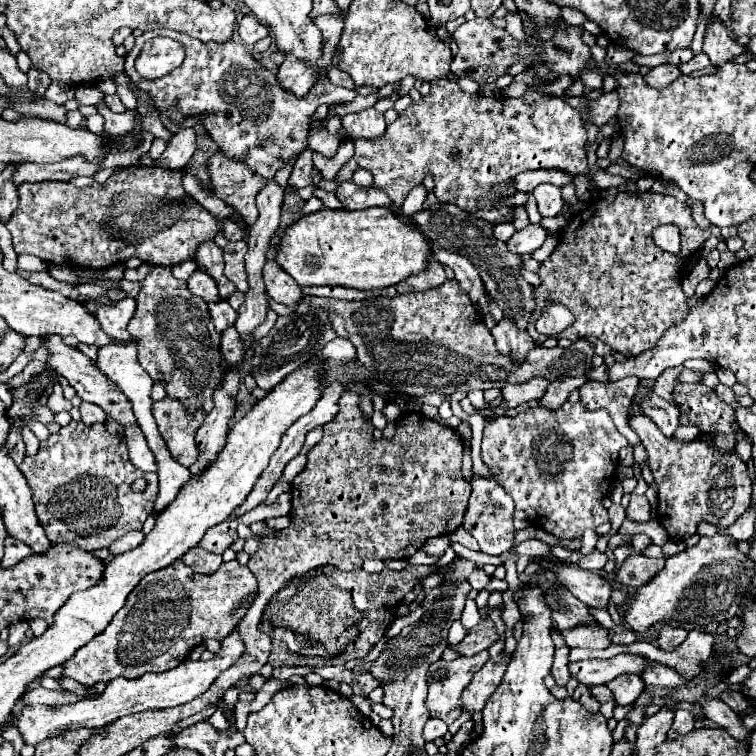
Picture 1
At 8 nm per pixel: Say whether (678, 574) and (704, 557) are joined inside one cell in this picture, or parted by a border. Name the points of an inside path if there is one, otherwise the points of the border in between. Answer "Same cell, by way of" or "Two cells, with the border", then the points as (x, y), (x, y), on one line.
Same cell, by way of (692, 568)

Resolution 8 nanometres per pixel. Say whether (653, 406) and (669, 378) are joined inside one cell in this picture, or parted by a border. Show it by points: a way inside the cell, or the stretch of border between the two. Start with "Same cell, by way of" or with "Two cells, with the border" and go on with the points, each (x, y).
Two cells, with the border (652, 391), (655, 392), (657, 396), (660, 396), (661, 398), (665, 398), (665, 400), (670, 400), (673, 402)

